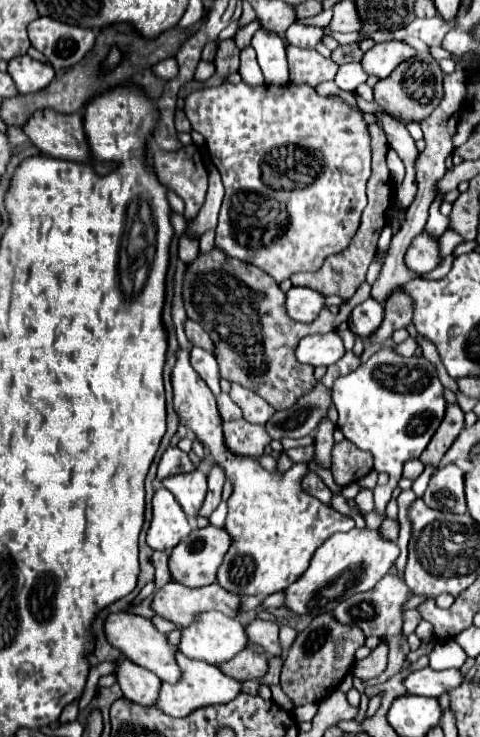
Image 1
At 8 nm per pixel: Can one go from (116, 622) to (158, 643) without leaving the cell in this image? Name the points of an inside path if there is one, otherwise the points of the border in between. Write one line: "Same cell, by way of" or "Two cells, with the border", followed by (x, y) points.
Same cell, by way of (136, 641)

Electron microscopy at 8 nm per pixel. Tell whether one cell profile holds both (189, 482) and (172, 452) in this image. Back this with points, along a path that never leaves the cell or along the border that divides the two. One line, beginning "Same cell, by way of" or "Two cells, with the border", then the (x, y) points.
Two cells, with the border (161, 484), (163, 482), (163, 479), (171, 477), (171, 475), (178, 475), (179, 473), (188, 473), (191, 471), (196, 471), (198, 469)

